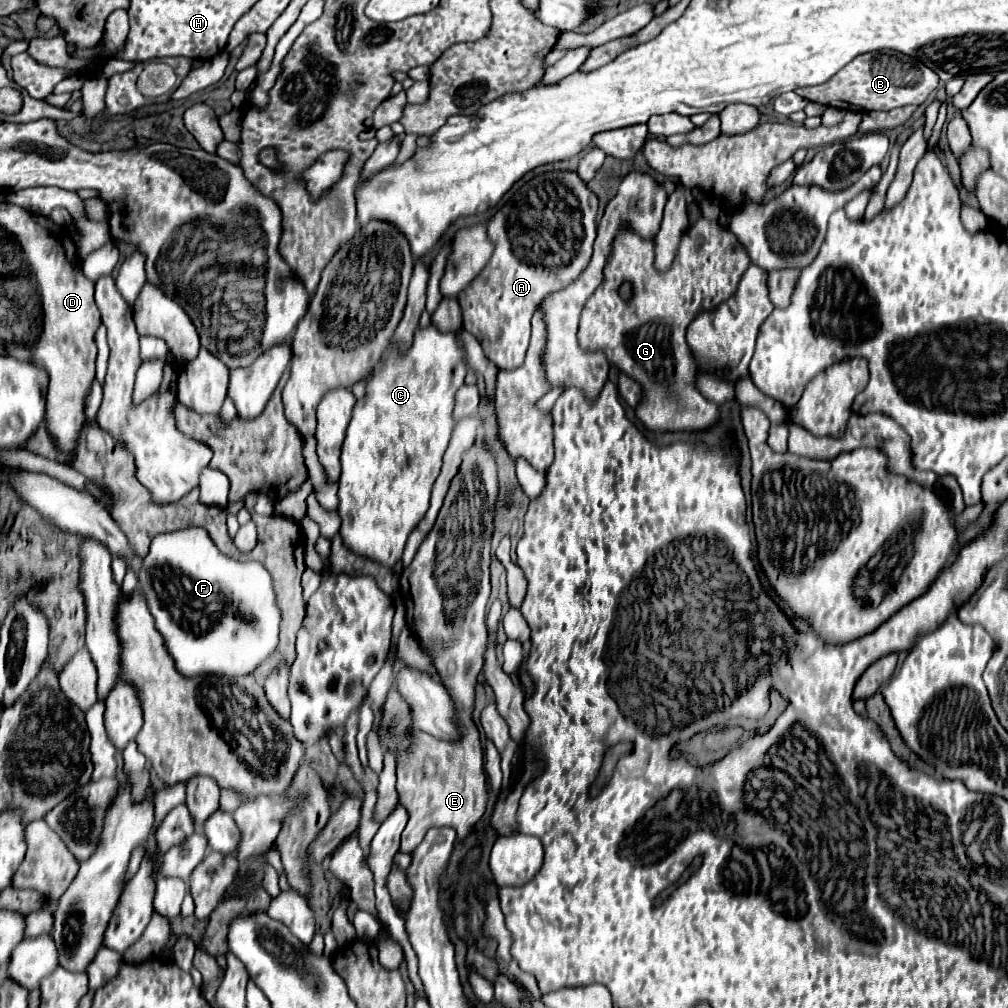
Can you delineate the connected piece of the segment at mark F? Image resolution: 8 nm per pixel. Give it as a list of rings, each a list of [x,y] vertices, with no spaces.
[[[192,526],[156,536],[148,556],[142,562],[138,580],[142,592],[146,594],[148,608],[156,620],[156,628],[168,644],[168,652],[176,660],[176,670],[184,676],[246,676],[254,672],[264,660],[268,660],[278,646],[282,614],[276,604],[268,570],[260,562],[238,562],[224,556],[212,544],[204,528]]]

